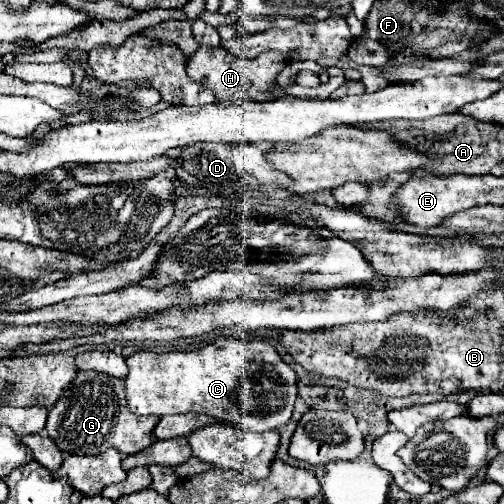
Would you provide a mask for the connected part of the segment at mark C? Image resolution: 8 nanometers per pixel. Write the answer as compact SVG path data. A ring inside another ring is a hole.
M216 340L192 352L136 352L126 358L128 406L136 414L206 414L244 430L274 430L292 416L296 374L266 342ZM264 416L264 418L260 418Z

